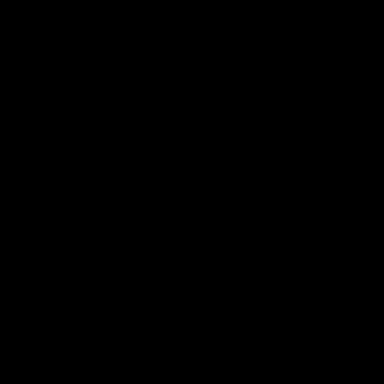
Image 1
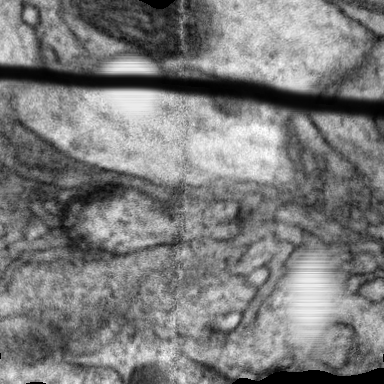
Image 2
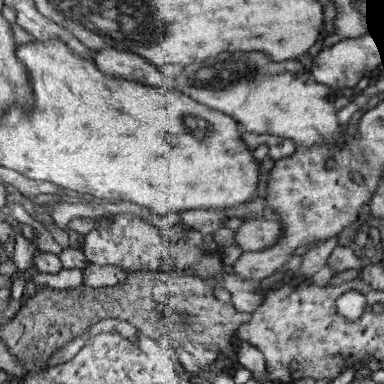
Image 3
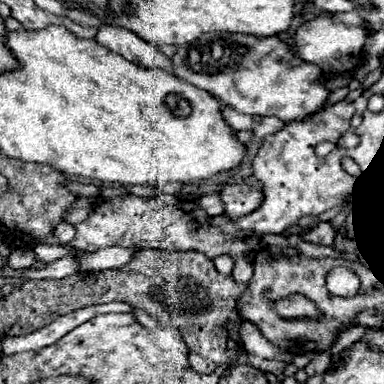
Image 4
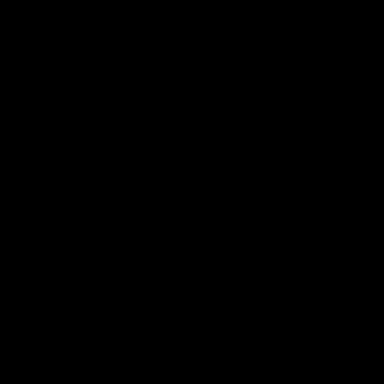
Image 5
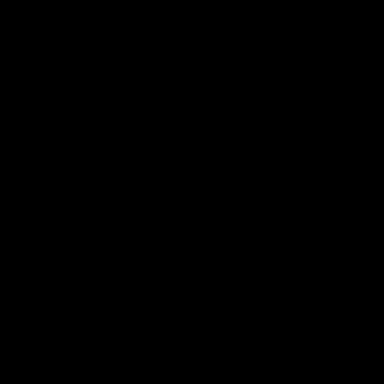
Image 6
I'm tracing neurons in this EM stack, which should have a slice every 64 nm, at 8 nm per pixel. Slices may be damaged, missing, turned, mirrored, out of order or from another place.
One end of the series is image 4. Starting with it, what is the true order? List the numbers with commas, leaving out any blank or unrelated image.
4, 3, 2

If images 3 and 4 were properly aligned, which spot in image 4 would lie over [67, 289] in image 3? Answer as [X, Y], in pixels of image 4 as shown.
[45, 281]

